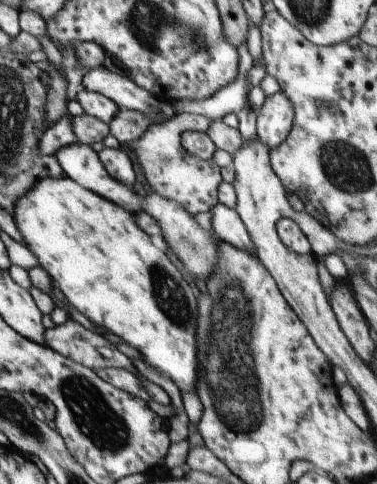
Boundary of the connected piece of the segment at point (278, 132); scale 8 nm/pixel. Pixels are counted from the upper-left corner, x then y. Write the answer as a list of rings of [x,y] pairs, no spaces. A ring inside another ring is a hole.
[[[278,92],[266,97],[263,106],[256,113],[256,133],[267,149],[279,147],[289,136],[293,126],[293,103],[285,99],[287,95]]]

